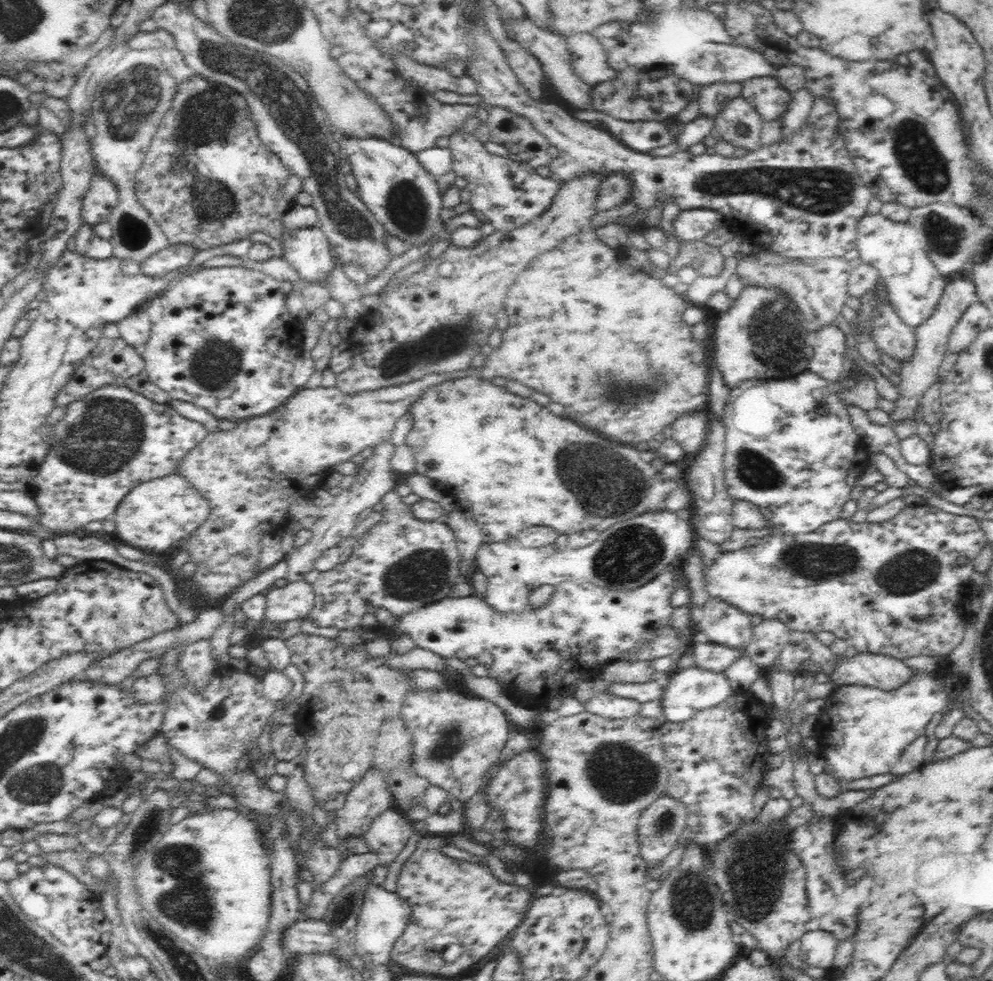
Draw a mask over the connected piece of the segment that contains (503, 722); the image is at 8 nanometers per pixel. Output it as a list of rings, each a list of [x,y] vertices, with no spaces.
[[[414,689],[402,698],[399,715],[412,737],[412,767],[421,777],[428,779],[436,797],[467,801],[481,791],[485,784],[486,772],[500,760],[501,752],[513,729],[507,714],[492,701],[467,693],[448,690]]]

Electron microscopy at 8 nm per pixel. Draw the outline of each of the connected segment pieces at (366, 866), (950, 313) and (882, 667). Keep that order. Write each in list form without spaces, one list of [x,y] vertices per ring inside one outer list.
[[[372,849],[364,853],[349,855],[348,858],[342,860],[336,874],[328,882],[322,884],[324,892],[336,895],[356,877],[370,873],[372,869],[376,868],[376,863],[375,852]]]
[[[964,277],[964,280],[956,280],[956,282],[948,282],[944,292],[934,309],[932,316],[914,329],[916,337],[916,346],[914,356],[908,360],[908,364],[898,364],[898,382],[902,387],[892,393],[887,399],[888,413],[891,420],[918,420],[920,404],[922,400],[922,387],[936,379],[937,373],[940,372],[940,367],[947,365],[948,358],[948,341],[953,326],[960,320],[963,312],[958,308],[960,296],[964,294],[964,310],[972,303],[976,303],[977,296],[975,284],[969,277]]]
[[[856,652],[837,665],[829,677],[838,686],[870,685],[884,691],[906,684],[915,673],[915,663],[870,653]]]

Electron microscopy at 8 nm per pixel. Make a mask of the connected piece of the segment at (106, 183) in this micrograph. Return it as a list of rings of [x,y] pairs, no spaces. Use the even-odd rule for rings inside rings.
[[[94,168],[88,190],[84,192],[80,204],[80,218],[84,224],[102,224],[110,220],[111,213],[118,204],[116,185]]]

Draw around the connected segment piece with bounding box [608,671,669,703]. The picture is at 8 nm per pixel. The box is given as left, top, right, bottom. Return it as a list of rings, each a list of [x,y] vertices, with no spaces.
[[[663,671],[645,683],[609,683],[608,692],[622,698],[645,703],[651,700],[659,700],[668,683],[667,673]]]

